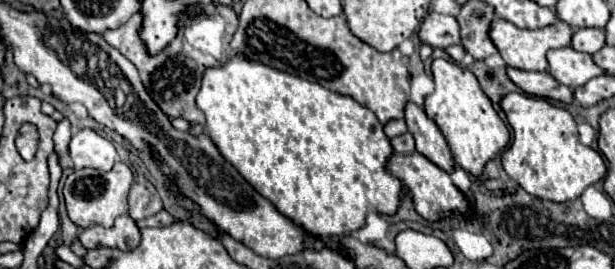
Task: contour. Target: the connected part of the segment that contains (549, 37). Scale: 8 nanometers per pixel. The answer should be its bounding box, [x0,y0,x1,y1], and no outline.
[491,20,575,70]

